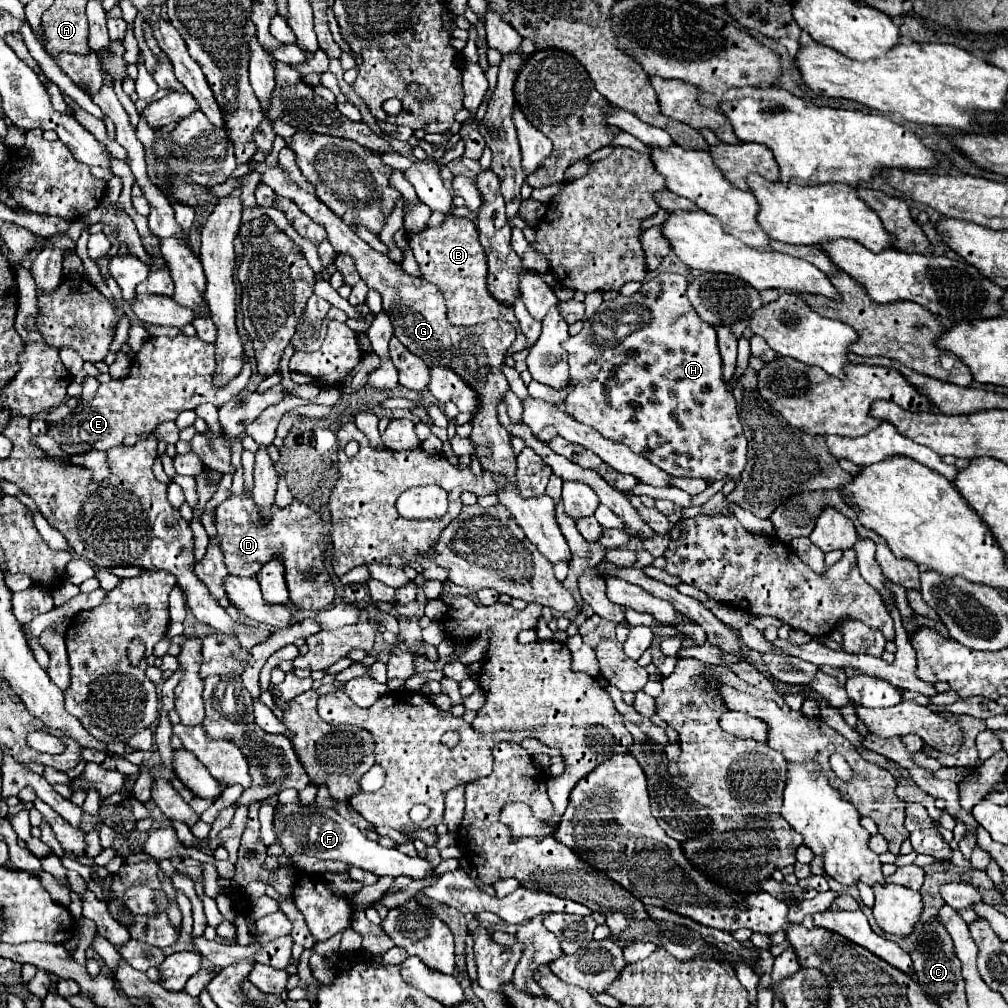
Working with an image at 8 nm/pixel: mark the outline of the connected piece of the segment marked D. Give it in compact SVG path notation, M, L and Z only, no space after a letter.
M230 492L230 496L222 504L216 506L214 522L216 522L216 538L218 538L220 550L224 554L224 564L230 574L258 576L258 570L262 570L262 566L266 562L270 562L272 558L278 558L284 562L290 600L298 610L322 610L332 604L334 584L326 570L326 524L310 506L306 506L304 502L300 502L296 498L284 508L274 504L270 510L270 520L266 520L258 514L258 506L254 506L252 494L242 492L240 496L236 496Z

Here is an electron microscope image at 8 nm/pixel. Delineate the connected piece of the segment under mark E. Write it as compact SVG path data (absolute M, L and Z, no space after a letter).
M178 334L176 338L166 338L166 336L148 338L144 342L144 346L138 350L126 380L110 380L108 384L100 384L92 402L78 402L78 406L74 406L74 408L62 404L62 406L50 410L46 416L46 422L50 426L48 434L66 450L68 456L88 452L94 448L110 450L114 446L120 446L124 436L128 436L128 434L150 434L160 422L176 420L182 410L194 410L196 406L200 406L204 402L210 402L218 408L224 406L226 402L230 402L230 398L236 398L246 388L246 384L250 380L250 358L248 358L248 354L244 354L242 372L222 388L216 388L212 382L214 370L216 370L216 346L214 344L206 344L206 342L198 340L196 336L190 338L184 334Z

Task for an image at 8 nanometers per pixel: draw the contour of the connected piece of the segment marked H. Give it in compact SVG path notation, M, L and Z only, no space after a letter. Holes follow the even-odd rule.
M664 272L664 274L658 274L652 280L644 282L642 288L628 298L618 296L616 300L602 302L600 308L584 322L584 328L576 336L570 336L564 342L564 350L568 352L568 364L570 364L570 380L576 388L566 398L564 406L570 412L570 416L574 416L578 422L596 428L606 438L612 438L612 440L626 444L634 454L648 458L652 464L660 466L668 474L674 474L678 478L702 478L706 482L714 482L714 480L718 480L718 476L738 478L738 474L742 474L742 470L746 466L746 436L744 436L742 424L738 420L736 400L734 400L732 392L726 388L726 382L722 382L722 360L720 360L720 354L718 354L716 332L708 322L702 322L702 318L694 312L694 308L688 302L686 288L688 288L688 280L684 276ZM610 334L628 334L628 336L622 342L610 344Z

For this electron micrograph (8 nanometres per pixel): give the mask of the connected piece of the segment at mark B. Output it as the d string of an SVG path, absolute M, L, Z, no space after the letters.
M446 216L444 224L438 228L426 228L420 234L414 234L408 238L408 244L416 256L416 262L420 266L420 274L424 280L434 282L448 306L448 318L454 326L474 326L478 322L486 322L492 318L506 320L514 324L516 328L516 340L508 348L507 355L524 350L526 336L522 336L522 330L518 326L518 320L514 316L512 306L498 304L496 298L488 290L488 260L478 240L478 230L470 220L460 220L456 216Z

